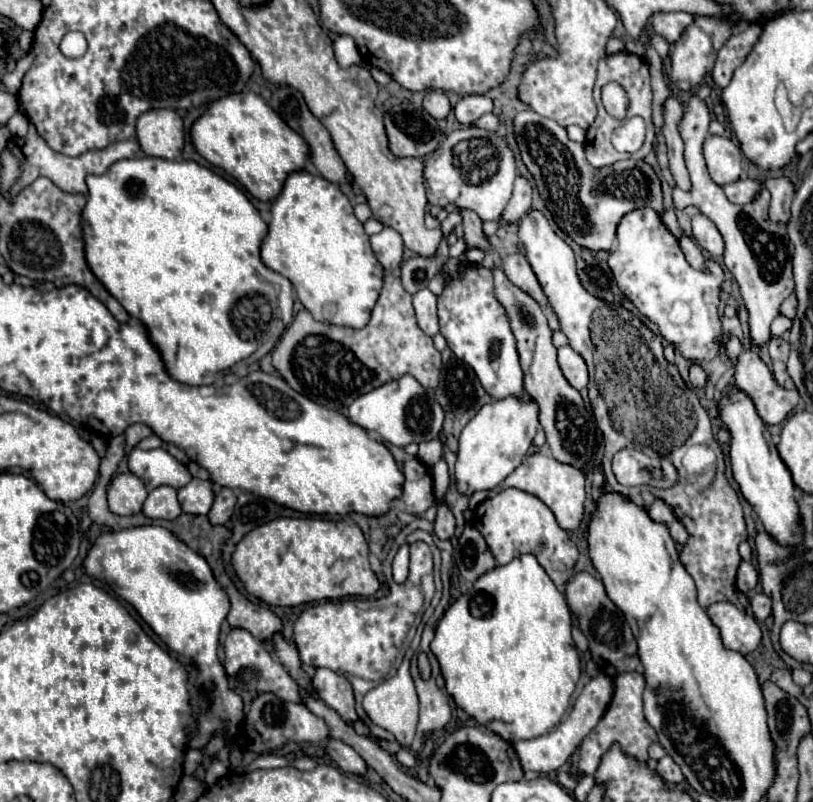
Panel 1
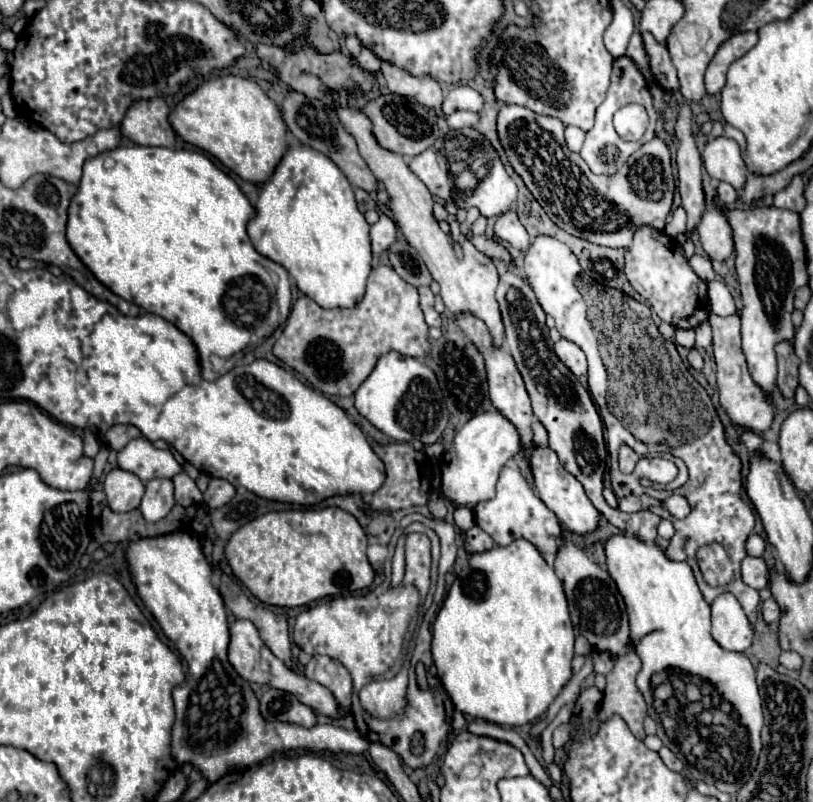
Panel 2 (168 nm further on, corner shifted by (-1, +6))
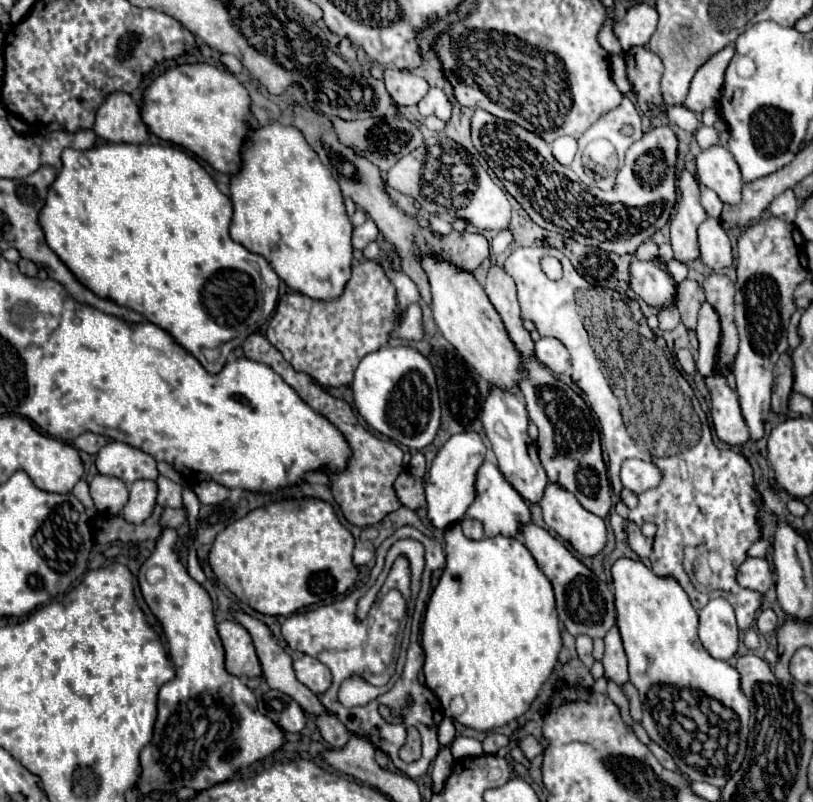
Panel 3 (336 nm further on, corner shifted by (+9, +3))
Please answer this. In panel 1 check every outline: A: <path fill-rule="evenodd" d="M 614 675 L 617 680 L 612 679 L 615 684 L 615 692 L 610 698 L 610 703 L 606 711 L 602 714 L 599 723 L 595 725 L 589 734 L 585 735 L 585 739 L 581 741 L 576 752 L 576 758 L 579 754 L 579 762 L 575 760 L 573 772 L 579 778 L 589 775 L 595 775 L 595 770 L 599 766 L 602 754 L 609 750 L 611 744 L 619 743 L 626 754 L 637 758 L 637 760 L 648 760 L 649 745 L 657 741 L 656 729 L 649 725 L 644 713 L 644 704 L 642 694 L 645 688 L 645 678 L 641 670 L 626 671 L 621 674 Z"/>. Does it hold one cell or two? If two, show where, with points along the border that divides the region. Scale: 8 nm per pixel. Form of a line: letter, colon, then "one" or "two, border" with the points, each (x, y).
A: one

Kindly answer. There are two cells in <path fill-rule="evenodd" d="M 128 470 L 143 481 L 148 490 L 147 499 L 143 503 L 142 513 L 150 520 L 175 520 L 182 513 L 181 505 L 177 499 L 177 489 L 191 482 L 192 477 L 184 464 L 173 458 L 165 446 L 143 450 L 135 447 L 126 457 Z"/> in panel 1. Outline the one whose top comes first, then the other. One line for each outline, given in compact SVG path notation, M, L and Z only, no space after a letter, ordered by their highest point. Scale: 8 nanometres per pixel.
M165 446L143 450L135 447L126 457L128 470L143 481L148 491L159 486L182 488L192 477L184 464L173 458Z
M159 486L148 491L142 513L150 520L175 520L182 513L181 505L177 499L177 489L172 486Z

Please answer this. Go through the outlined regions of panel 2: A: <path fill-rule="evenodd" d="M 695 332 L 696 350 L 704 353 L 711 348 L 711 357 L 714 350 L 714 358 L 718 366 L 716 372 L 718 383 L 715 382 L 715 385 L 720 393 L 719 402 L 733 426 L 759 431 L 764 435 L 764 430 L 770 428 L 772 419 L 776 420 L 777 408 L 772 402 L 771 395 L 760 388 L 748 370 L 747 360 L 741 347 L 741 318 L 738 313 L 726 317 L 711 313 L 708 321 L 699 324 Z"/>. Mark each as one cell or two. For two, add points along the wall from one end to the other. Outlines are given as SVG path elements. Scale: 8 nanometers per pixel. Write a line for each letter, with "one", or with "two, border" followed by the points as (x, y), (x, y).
A: two, border (708, 320), (712, 335), (711, 347)

